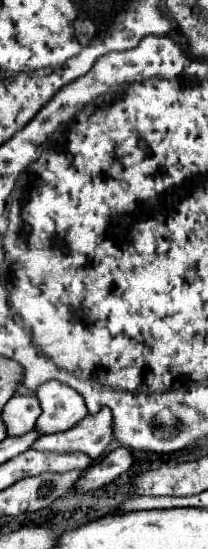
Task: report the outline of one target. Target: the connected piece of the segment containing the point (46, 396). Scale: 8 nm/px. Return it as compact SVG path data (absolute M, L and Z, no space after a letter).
M47 381L35 391L35 395L43 411L37 419L37 431L41 433L67 431L87 415L83 397L63 383Z

